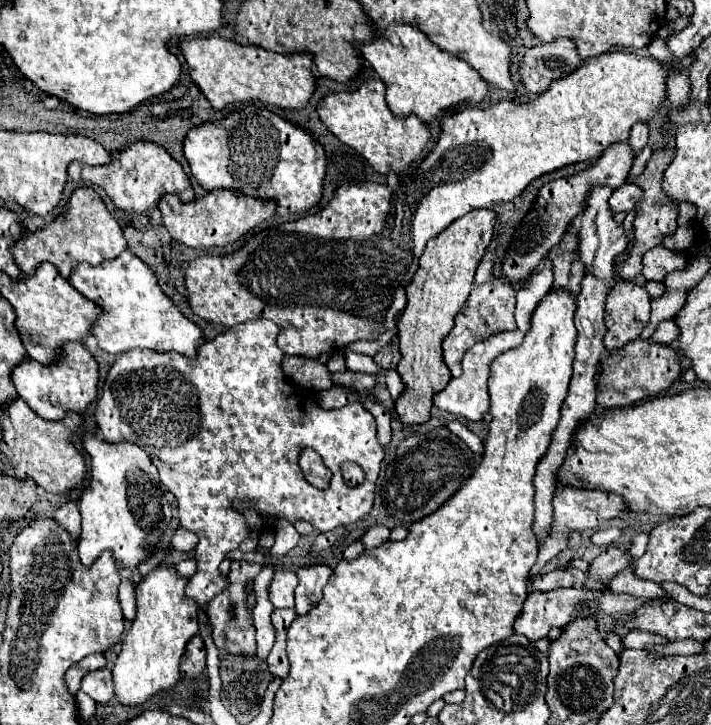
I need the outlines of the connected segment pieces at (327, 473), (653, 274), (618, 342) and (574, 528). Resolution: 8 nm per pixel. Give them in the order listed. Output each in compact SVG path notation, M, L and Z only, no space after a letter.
M303 450L299 458L299 466L309 484L317 488L327 488L331 480L331 470L323 464L323 458L315 450Z
M655 246L643 256L643 272L641 274L647 280L659 280L661 282L669 272L681 270L685 266L687 266L687 258L683 254Z
M617 282L607 298L605 308L605 348L615 350L631 340L637 340L649 320L651 300L643 286Z
M559 488L553 494L553 526L549 536L539 544L539 556L531 572L541 572L541 568L553 560L561 550L565 550L567 540L571 532L581 532L581 530L593 530L593 528L603 528L607 526L609 520L623 516L625 506L623 500L617 498L617 494L611 492L601 492L601 490L575 490L575 488Z

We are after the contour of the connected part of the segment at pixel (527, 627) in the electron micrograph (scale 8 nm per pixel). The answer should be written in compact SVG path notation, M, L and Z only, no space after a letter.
M575 588L529 592L523 610L515 620L515 632L535 642L547 636L553 626L563 628L575 618L575 602L579 602L579 598L583 598L583 590Z

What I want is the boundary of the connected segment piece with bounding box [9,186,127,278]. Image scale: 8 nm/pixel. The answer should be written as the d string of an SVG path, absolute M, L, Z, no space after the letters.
M83 186L71 194L65 210L51 224L25 234L9 248L9 252L13 254L15 264L21 268L23 274L33 274L39 262L51 262L57 272L67 278L67 274L71 274L71 266L79 262L89 262L95 266L107 258L115 258L125 248L127 242L117 220L109 214L103 200L91 188Z

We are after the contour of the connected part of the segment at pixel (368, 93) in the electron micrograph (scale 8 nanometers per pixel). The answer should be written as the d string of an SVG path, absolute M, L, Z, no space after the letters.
M369 78L355 92L333 92L317 104L319 120L333 132L343 144L355 148L377 172L403 172L415 162L429 142L429 128L419 122L415 114L407 118L395 116L385 102L385 84L379 78Z

